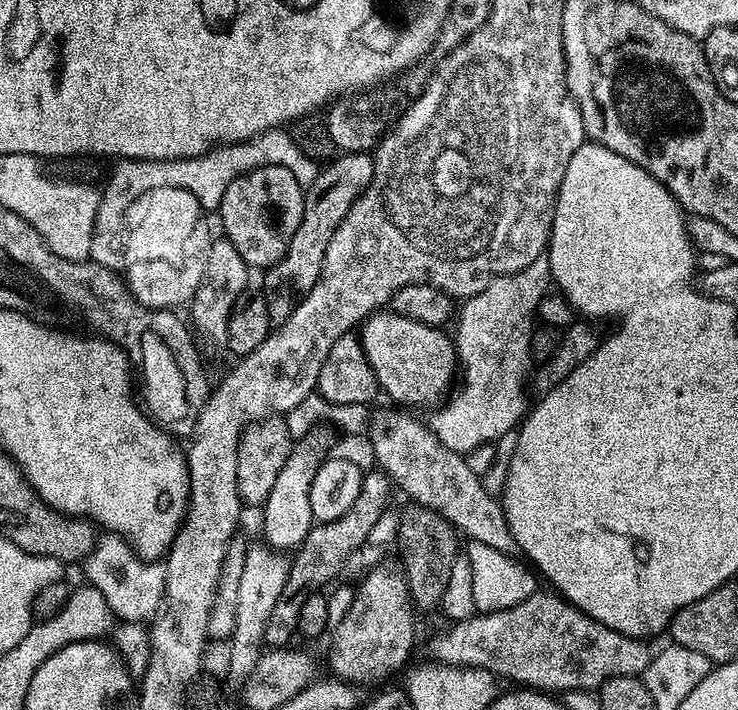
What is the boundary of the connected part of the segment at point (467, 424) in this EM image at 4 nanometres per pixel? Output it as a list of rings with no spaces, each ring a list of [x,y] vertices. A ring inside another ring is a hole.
[[[541,258],[530,262],[526,270],[518,270],[509,276],[500,276],[490,281],[486,290],[482,290],[477,296],[469,296],[459,305],[460,317],[456,320],[456,334],[454,332],[460,379],[458,390],[453,391],[442,406],[433,411],[437,412],[433,414],[432,422],[430,421],[431,431],[446,450],[467,454],[483,444],[495,444],[502,438],[502,434],[513,431],[523,421],[526,415],[524,379],[527,376],[529,379],[534,368],[530,354],[530,338],[534,331],[532,315],[537,315],[540,304],[549,295],[551,278],[552,272],[548,269],[547,259]]]

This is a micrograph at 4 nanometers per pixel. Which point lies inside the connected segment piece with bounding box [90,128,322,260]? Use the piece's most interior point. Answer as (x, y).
(205, 177)

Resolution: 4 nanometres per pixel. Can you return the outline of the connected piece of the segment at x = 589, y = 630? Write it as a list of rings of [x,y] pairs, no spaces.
[[[536,590],[532,596],[518,602],[513,608],[501,612],[481,612],[468,620],[455,621],[449,632],[444,632],[437,638],[435,659],[452,668],[481,668],[501,681],[513,680],[516,683],[513,685],[527,686],[545,694],[598,690],[610,678],[640,676],[648,669],[654,652],[647,648],[649,645],[645,641],[618,634],[597,620],[592,620],[559,595],[551,595]]]

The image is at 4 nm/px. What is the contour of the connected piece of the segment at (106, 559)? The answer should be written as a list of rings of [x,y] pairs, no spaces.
[[[104,534],[96,541],[95,548],[82,562],[87,583],[110,606],[113,617],[126,624],[144,624],[151,621],[160,607],[164,594],[164,565],[160,562],[144,560],[121,536]]]

